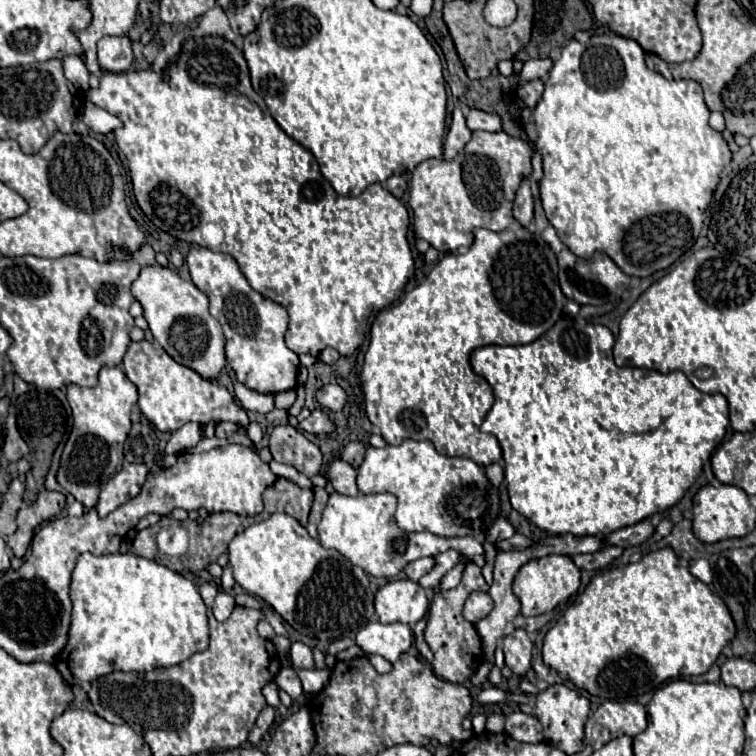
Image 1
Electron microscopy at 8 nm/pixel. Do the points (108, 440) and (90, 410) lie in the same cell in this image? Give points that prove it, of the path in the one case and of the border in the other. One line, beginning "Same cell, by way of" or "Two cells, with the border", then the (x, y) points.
Same cell, by way of (99, 425)

